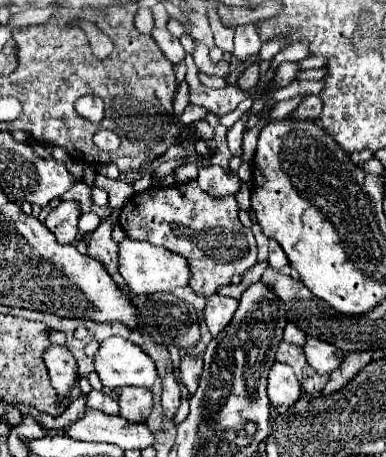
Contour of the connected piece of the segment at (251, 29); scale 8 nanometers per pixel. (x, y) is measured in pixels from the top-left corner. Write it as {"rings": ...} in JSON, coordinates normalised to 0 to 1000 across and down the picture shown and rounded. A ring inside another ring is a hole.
{"rings":[[[635,53],[635,57],[614,57],[609,61],[609,109],[604,109],[604,123],[609,123],[619,144],[630,144],[655,123],[666,123],[671,105],[676,105],[676,88],[666,79],[661,57]]]}

